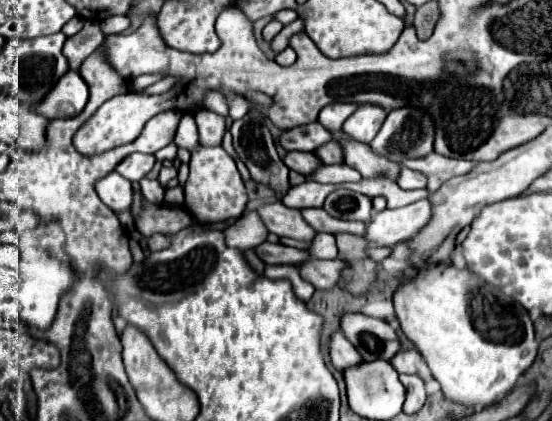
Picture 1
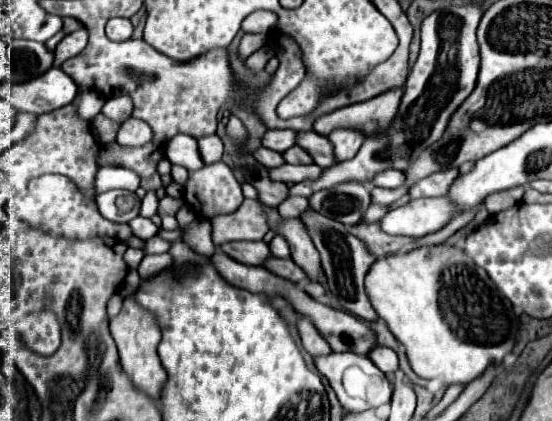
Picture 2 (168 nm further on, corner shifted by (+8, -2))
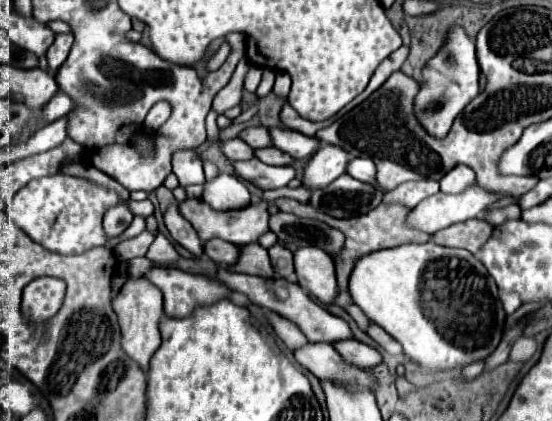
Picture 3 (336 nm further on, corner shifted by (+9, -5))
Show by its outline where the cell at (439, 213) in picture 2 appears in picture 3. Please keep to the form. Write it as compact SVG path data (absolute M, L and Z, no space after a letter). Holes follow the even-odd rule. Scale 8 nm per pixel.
M470 186L464 194L438 192L412 208L406 218L406 226L426 234L436 234L452 224L480 216L480 212L484 212L498 198L498 194L490 194L480 186Z

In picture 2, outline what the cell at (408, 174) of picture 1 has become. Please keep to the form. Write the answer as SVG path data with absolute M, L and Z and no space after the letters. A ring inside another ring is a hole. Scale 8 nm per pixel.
M389 169L389 171L381 171L381 175L377 175L377 179L373 179L373 185L393 189L393 187L403 185L403 181L405 181L405 175L403 175L401 171L397 171L397 169Z

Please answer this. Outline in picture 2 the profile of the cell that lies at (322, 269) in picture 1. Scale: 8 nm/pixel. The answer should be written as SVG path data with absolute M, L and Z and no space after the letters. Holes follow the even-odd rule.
M269 255L263 263L263 267L267 267L267 271L283 277L283 279L289 279L293 283L301 283L307 279L307 275L291 261L291 259L277 259L273 255Z

